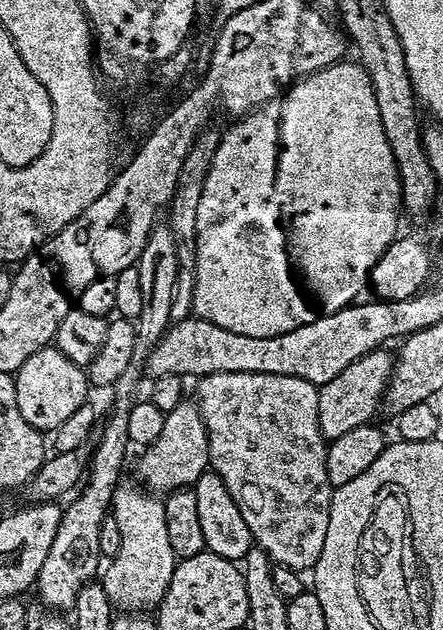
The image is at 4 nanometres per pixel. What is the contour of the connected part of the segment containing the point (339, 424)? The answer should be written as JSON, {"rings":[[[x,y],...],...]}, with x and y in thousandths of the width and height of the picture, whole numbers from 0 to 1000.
{"rings":[[[878,554],[837,556],[813,571],[786,578],[767,597],[740,603],[740,610],[718,614],[718,665],[729,695],[743,698],[758,692],[777,692],[777,686],[795,686],[795,679],[813,679],[837,668],[844,656],[856,656],[862,641],[862,624],[871,608],[880,605],[880,592],[889,589],[889,568]]]}

